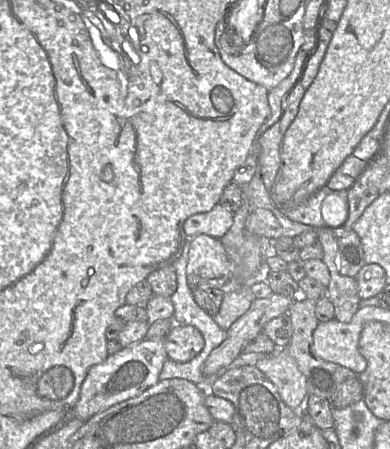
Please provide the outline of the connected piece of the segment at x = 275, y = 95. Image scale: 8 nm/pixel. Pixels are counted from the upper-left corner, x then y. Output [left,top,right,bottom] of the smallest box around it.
[255,44,304,143]

